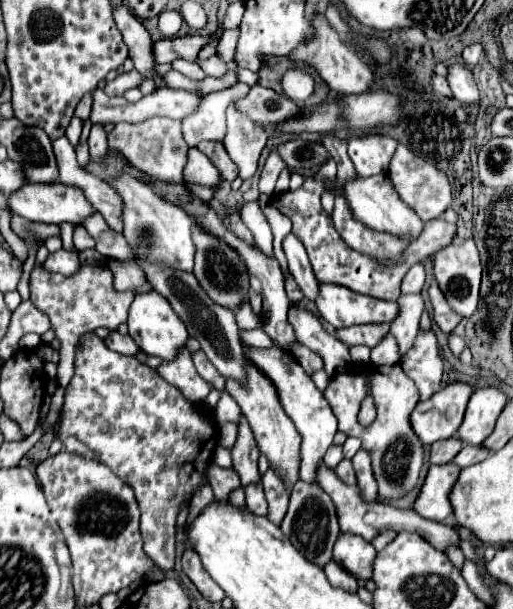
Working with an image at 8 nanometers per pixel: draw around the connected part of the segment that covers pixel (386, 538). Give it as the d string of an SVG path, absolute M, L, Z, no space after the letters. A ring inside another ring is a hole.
M388 529L388 531L380 531L380 533L378 533L378 535L372 539L374 549L376 549L376 551L384 549L384 547L386 547L386 545L388 545L388 543L390 543L390 541L396 537L396 535L398 535L398 533L394 533L392 529Z

